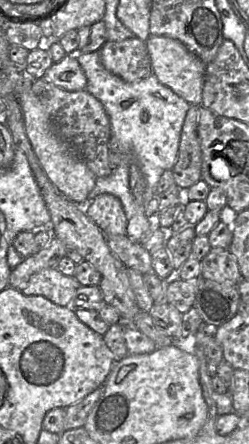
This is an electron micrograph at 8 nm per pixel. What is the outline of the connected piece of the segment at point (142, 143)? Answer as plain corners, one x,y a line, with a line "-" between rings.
77,51
76,59
87,79
85,89
101,102
109,117
112,136
120,144
120,152
115,153
123,154
123,162
119,167
113,169
109,176
96,179
88,201
103,193
112,194
119,198
126,217
130,220
135,213
135,206
129,186
129,156
135,156
146,178
147,207
147,203
156,197
155,188
161,175
166,170
172,171
176,164
182,126
191,105
163,85
153,73
137,82
127,82
114,75
103,66
99,51

